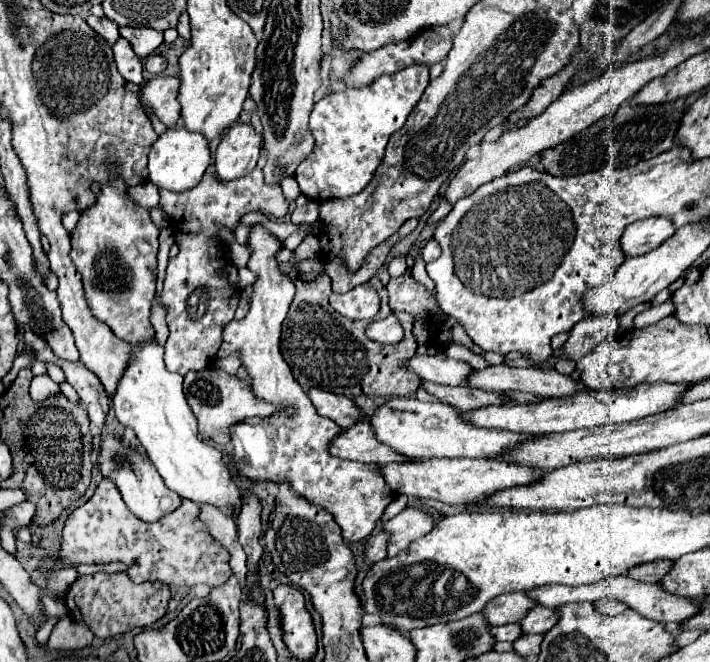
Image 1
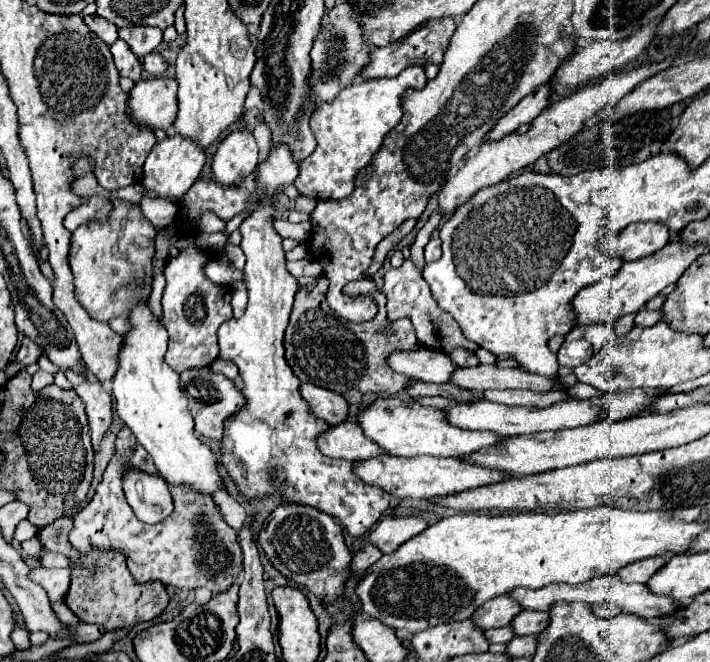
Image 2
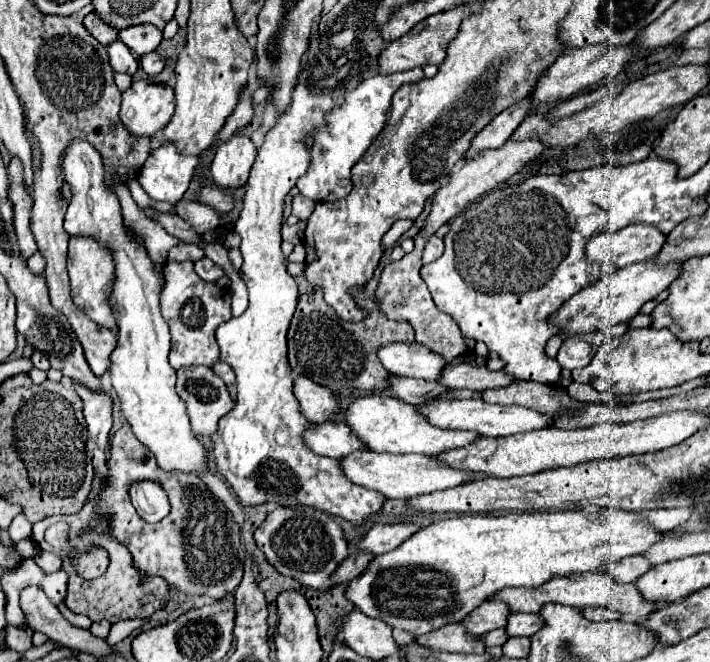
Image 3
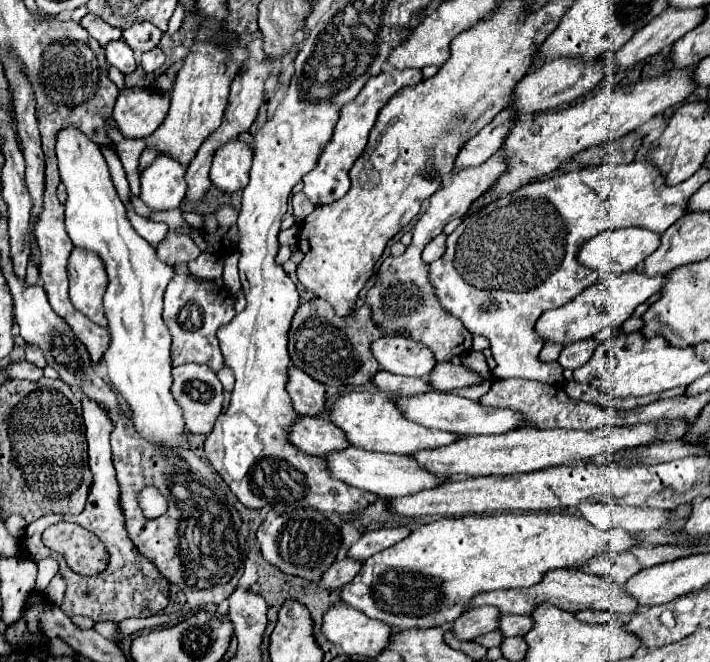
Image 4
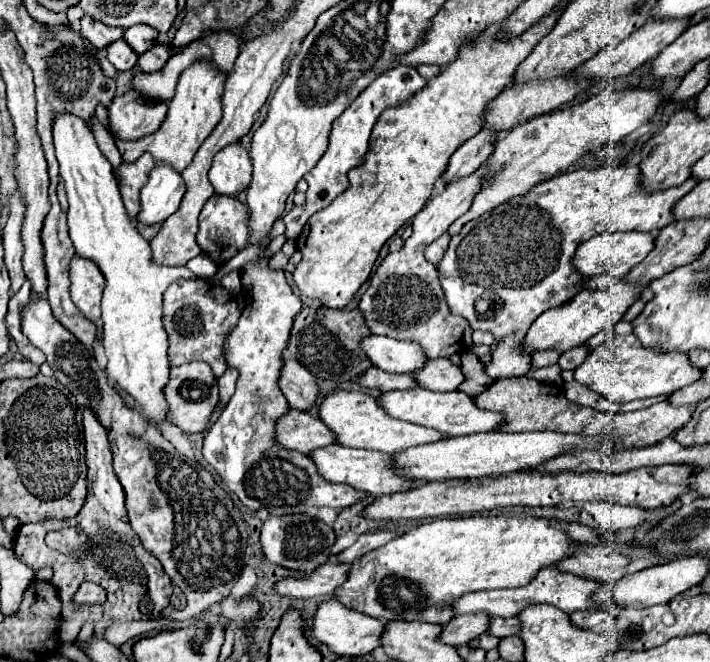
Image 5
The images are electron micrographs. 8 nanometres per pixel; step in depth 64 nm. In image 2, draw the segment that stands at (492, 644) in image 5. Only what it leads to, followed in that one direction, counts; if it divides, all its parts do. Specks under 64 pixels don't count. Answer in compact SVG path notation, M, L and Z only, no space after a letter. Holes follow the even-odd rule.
M504 626L504 628L494 628L494 630L488 630L488 632L484 632L484 636L486 636L486 640L490 642L490 644L500 644L500 642L510 642L512 640L512 636L514 636L514 632L512 632L512 628L510 626Z

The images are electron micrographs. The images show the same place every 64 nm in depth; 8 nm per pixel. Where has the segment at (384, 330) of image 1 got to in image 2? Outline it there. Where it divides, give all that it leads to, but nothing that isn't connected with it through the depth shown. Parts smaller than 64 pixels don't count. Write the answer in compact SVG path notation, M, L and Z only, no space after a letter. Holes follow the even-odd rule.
M406 258L402 266L398 268L390 268L384 276L384 286L382 292L386 294L386 308L388 308L388 320L396 320L396 318L410 318L418 336L418 342L426 348L432 348L436 352L444 352L446 356L450 356L456 348L466 348L470 352L474 352L478 346L472 344L472 340L464 338L460 332L460 326L456 324L456 320L452 316L448 316L446 312L442 312L438 308L438 304L432 300L430 288L426 284L426 280L422 278L418 266L414 264L412 258Z

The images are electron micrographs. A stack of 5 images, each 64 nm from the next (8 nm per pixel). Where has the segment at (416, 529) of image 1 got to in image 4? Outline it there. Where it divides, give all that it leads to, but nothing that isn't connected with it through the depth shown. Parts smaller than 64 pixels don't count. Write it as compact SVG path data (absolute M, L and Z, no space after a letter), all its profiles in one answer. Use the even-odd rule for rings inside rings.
M380 528L380 530L364 532L362 538L348 548L348 554L346 556L362 562L368 556L372 556L372 554L376 554L376 552L380 552L384 548L390 548L392 544L400 542L408 534L410 534L408 528Z

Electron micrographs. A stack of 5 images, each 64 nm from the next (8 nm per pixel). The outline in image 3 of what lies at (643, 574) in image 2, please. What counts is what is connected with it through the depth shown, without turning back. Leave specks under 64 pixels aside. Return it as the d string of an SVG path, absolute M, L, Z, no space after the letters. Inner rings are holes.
M626 556L618 560L618 564L616 562L604 564L602 570L612 574L616 582L634 582L636 578L640 578L644 572L650 570L650 562L642 556Z

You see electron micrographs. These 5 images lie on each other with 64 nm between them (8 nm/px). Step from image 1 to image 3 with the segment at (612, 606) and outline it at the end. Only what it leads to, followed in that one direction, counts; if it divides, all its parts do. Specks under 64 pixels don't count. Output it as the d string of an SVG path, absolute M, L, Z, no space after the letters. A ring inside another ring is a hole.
M584 608L584 618L588 616L588 620L592 622L600 622L600 620L616 620L618 614L608 610L608 608Z

